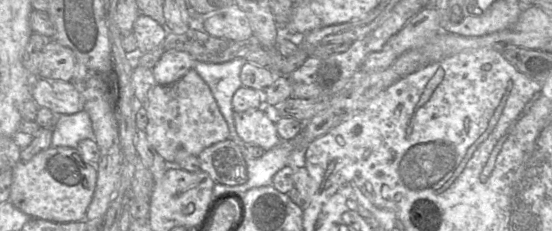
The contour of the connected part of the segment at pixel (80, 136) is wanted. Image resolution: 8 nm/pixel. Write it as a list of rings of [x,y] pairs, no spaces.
[[[81,110],[75,114],[60,115],[52,130],[51,146],[77,148],[83,139],[91,139],[96,142],[88,113]]]

